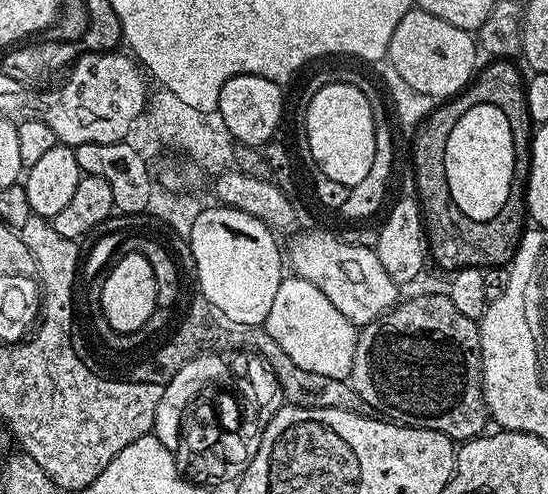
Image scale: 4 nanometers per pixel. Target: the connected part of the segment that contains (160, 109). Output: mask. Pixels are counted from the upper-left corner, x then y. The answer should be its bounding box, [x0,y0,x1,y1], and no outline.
[123,88,235,174]

